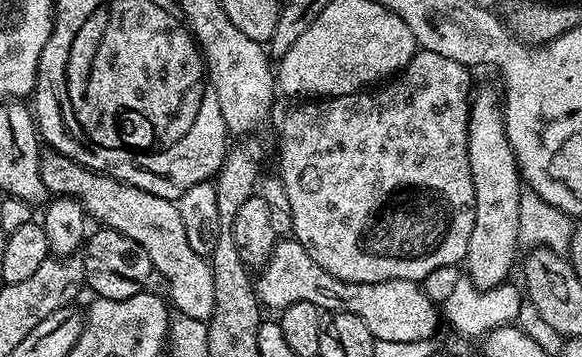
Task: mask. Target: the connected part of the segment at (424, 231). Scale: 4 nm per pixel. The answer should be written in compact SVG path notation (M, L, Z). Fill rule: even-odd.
M416 51L415 57L398 73L394 78L372 87L370 90L362 92L350 92L344 96L333 96L330 98L315 98L310 102L299 102L296 108L291 108L283 116L283 129L279 132L279 176L283 179L283 192L287 195L287 208L291 211L291 228L294 239L299 241L301 246L329 274L341 278L345 282L389 282L390 280L414 280L422 282L425 274L430 274L432 270L437 270L437 266L449 266L450 264L462 265L467 258L469 250L469 234L473 234L473 222L475 221L475 191L473 190L473 178L471 177L471 167L469 166L469 114L471 113L471 98L473 87L471 88L471 76L467 73L468 65L461 60L444 58L436 52ZM397 184L411 184L411 186L421 186L419 190L425 190L425 200L429 200L431 206L417 206L419 212L415 216L405 218L407 226L403 226L401 232L393 232L391 236L383 236L383 248L377 242L377 252L371 254L361 254L359 246L359 236L363 228L367 226L369 220L369 210L375 210L381 204L381 198L385 192L389 192Z

